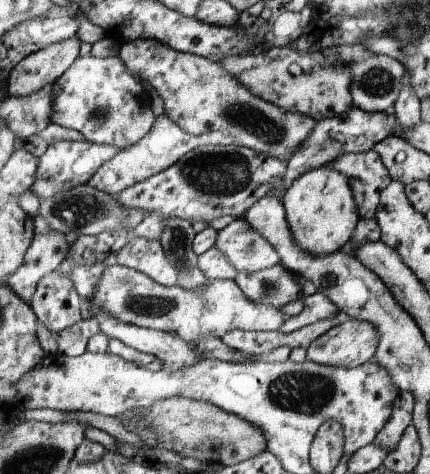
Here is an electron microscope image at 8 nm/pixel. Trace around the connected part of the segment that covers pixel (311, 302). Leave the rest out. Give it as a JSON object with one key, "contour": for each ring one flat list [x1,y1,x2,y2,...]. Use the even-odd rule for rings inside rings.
{"contour":[[315,292,303,300,304,308,296,316,287,316,279,331,290,333,320,320,341,314,341,310,328,299,328,296]]}

